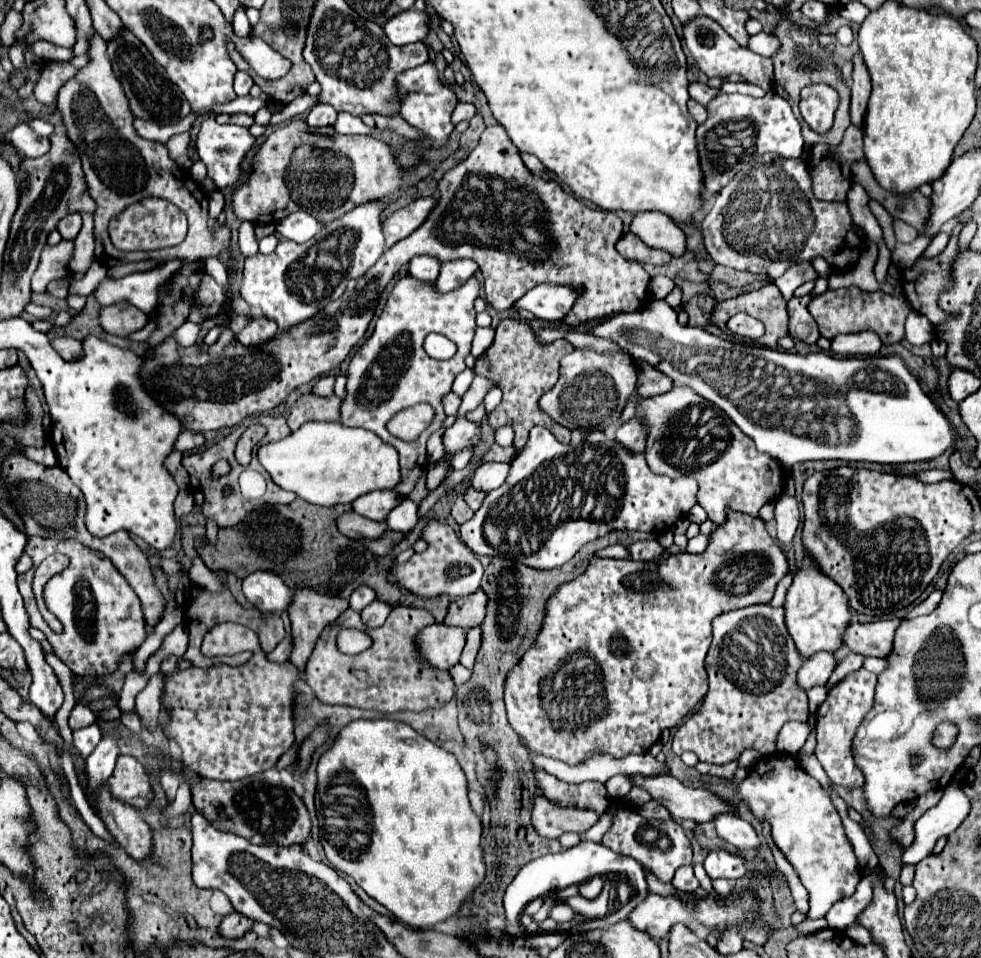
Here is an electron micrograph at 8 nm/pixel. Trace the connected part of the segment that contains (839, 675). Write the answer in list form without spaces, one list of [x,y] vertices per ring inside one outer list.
[[[845,653],[845,657],[837,663],[837,667],[833,669],[833,673],[831,673],[831,677],[829,677],[829,681],[827,681],[827,689],[831,689],[831,687],[835,687],[843,677],[847,677],[849,673],[853,673],[853,671],[857,671],[859,667],[863,665],[863,655],[857,655],[857,653]]]

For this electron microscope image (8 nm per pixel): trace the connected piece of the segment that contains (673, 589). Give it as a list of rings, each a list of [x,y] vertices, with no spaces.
[[[727,511],[727,521],[711,533],[707,549],[699,555],[683,551],[683,553],[669,555],[667,559],[653,561],[653,563],[649,563],[649,567],[647,567],[647,563],[639,563],[639,561],[633,563],[633,559],[617,561],[617,559],[593,557],[591,565],[587,565],[587,569],[579,577],[575,577],[575,581],[559,585],[559,589],[553,593],[551,601],[547,601],[543,629],[539,631],[535,645],[531,645],[531,649],[527,649],[527,653],[521,657],[519,665],[515,665],[515,669],[511,669],[511,673],[507,673],[505,705],[507,705],[507,713],[509,713],[507,717],[509,717],[511,727],[525,739],[525,743],[531,751],[561,759],[569,765],[577,765],[585,753],[595,751],[595,749],[609,753],[613,757],[627,757],[631,753],[639,753],[639,751],[647,753],[651,749],[651,745],[659,739],[663,729],[675,727],[677,723],[681,723],[681,719],[685,719],[693,711],[693,707],[707,695],[705,655],[711,645],[711,619],[723,611],[731,611],[731,609],[739,609],[739,607],[747,607],[747,605],[755,605],[755,603],[769,603],[777,583],[783,579],[787,569],[789,569],[787,557],[779,549],[775,539],[767,533],[765,521],[761,517],[751,517],[751,515],[735,513],[735,511]]]

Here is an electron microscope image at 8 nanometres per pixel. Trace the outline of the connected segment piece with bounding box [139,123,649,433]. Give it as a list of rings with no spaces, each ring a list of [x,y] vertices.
[[[499,123],[487,127],[481,133],[479,145],[469,153],[469,157],[443,175],[437,185],[435,197],[435,209],[431,209],[425,223],[419,225],[415,233],[385,249],[383,257],[379,257],[379,261],[363,277],[357,279],[355,289],[345,291],[341,299],[329,303],[323,311],[295,327],[291,333],[279,333],[273,341],[265,343],[269,347],[245,347],[237,341],[231,329],[225,329],[213,345],[201,343],[181,347],[171,335],[167,337],[167,341],[149,347],[143,355],[143,365],[139,371],[143,387],[159,401],[159,405],[179,417],[183,429],[195,433],[233,427],[249,415],[265,413],[277,407],[295,387],[335,369],[349,355],[353,345],[365,335],[381,291],[395,275],[399,275],[399,271],[411,261],[411,257],[417,255],[437,257],[439,263],[451,259],[473,259],[485,279],[485,301],[497,311],[507,311],[519,297],[541,283],[575,285],[575,289],[583,289],[583,293],[579,295],[579,301],[575,301],[575,305],[571,307],[571,313],[567,313],[565,317],[565,325],[569,327],[577,327],[593,319],[607,319],[615,313],[635,313],[649,303],[649,273],[641,267],[641,263],[625,259],[615,249],[621,237],[617,235],[623,227],[621,219],[611,211],[599,211],[583,205],[573,195],[565,193],[555,181],[535,177],[521,161],[519,149],[513,145],[513,141],[507,137],[507,131],[503,131]]]

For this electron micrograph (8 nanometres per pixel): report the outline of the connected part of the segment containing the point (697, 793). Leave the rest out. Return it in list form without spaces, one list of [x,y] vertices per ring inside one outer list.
[[[627,775],[633,787],[643,787],[655,801],[663,801],[673,817],[689,819],[695,823],[707,823],[717,813],[733,811],[723,799],[701,787],[685,787],[673,775]]]

